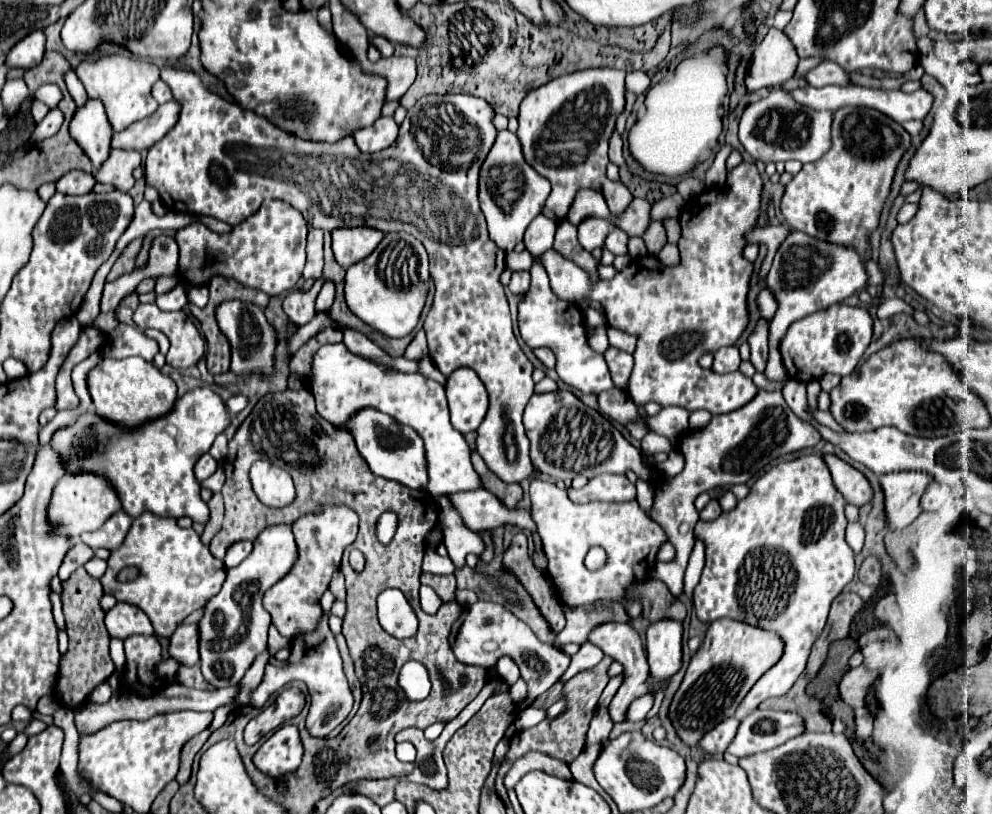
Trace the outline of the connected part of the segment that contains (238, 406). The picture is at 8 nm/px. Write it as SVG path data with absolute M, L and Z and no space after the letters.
M242 394L234 395L226 402L228 415L231 417L242 411L247 405L247 398Z

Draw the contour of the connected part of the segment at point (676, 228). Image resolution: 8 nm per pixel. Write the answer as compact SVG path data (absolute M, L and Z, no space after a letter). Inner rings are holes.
M665 218L663 224L665 224L665 230L667 230L667 240L669 240L671 244L677 244L679 238L681 238L679 220L677 220L677 218Z

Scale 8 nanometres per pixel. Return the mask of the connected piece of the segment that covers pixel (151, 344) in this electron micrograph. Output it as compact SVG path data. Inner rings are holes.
M119 324L113 332L107 334L107 344L103 348L103 354L109 358L119 358L119 360L129 356L141 356L147 362L151 362L157 350L159 346L155 344L155 340L147 338L143 330L127 326L127 324Z

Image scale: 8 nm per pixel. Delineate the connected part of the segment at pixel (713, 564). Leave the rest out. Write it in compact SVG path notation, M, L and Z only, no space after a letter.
M809 454L791 462L775 464L755 480L749 494L739 500L733 510L721 512L721 516L715 520L699 520L695 525L695 539L700 539L705 544L705 566L701 580L693 592L697 618L701 622L733 618L767 632L775 632L783 640L783 656L757 680L751 692L747 692L735 712L739 720L751 714L763 700L771 696L783 696L795 684L795 680L805 670L813 642L819 638L825 626L833 598L839 596L843 586L849 584L855 576L853 550L845 542L847 518L843 514L843 506L845 500L835 490L823 458Z

